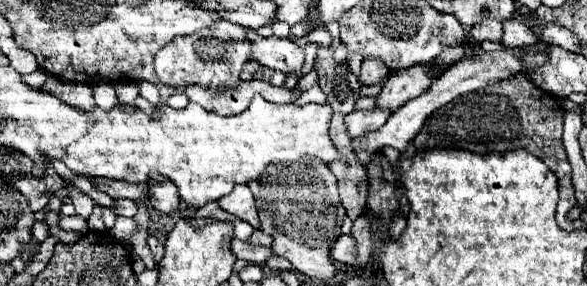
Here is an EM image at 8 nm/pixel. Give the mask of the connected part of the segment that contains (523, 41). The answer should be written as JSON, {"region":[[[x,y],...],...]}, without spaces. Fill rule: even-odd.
{"region":[[[506,21],[504,23],[504,33],[502,33],[502,45],[504,47],[526,47],[536,43],[536,37],[532,35],[530,27],[526,23],[518,23],[518,21]]]}

